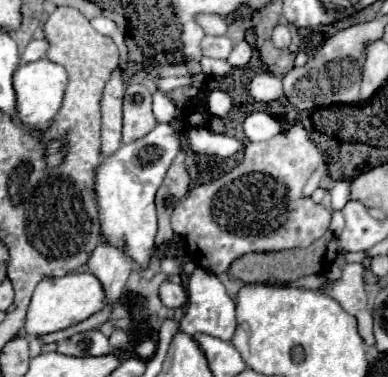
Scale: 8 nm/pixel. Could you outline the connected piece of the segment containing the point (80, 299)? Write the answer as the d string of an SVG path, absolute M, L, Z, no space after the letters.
M68 273L64 277L42 279L32 295L28 315L26 315L26 335L42 337L46 333L56 333L68 329L104 307L104 289L92 273Z

